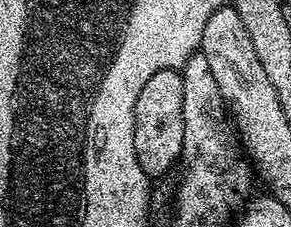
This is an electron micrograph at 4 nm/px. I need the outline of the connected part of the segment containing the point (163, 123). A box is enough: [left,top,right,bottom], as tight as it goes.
[134,70,184,177]

